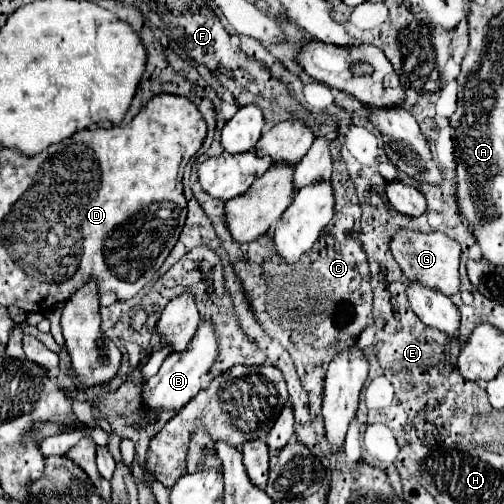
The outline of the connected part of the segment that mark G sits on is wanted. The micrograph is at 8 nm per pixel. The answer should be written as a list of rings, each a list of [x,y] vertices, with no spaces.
[[[402,230],[390,242],[390,250],[408,280],[414,280],[426,288],[438,290],[444,296],[454,296],[460,290],[460,278],[458,278],[460,244],[448,238],[446,234],[440,234],[440,232],[424,234],[418,230]]]

